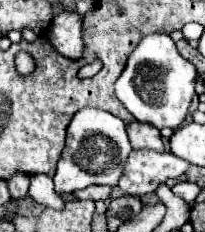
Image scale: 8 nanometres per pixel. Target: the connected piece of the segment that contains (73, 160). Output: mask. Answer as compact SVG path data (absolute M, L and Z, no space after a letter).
M98 108L78 110L68 126L66 148L60 156L58 170L54 174L56 192L68 194L80 188L88 188L92 184L116 186L130 152L132 152L132 146L126 134L126 124L120 118Z

